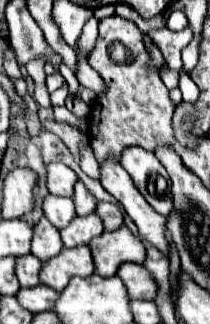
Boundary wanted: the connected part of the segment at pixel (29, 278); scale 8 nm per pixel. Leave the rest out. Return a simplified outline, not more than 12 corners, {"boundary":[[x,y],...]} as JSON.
{"boundary":[[32,254],[16,258],[22,288],[40,284],[42,262]]}

